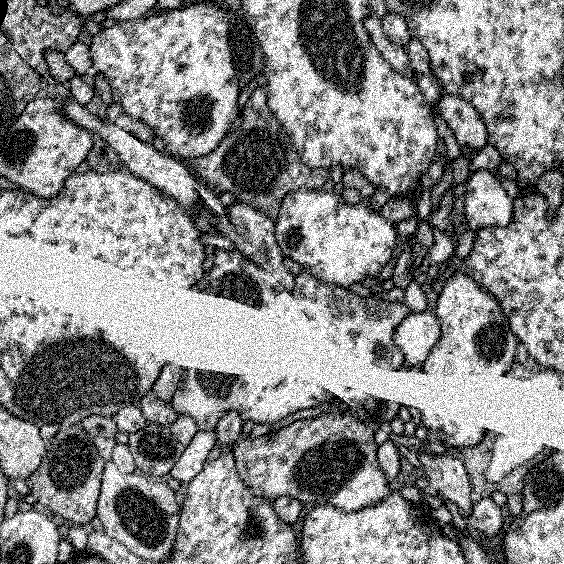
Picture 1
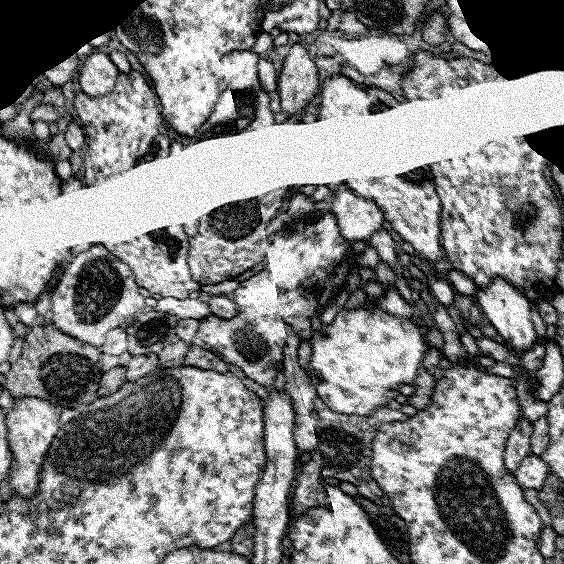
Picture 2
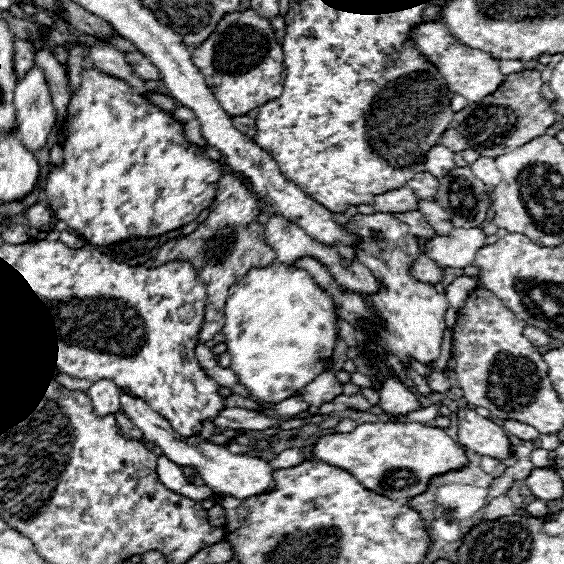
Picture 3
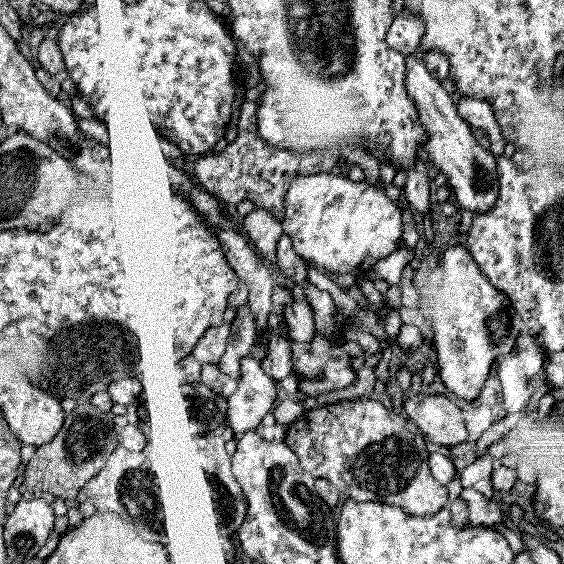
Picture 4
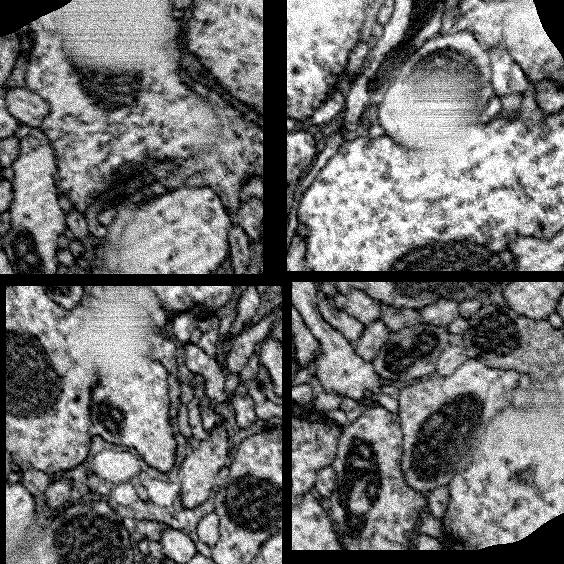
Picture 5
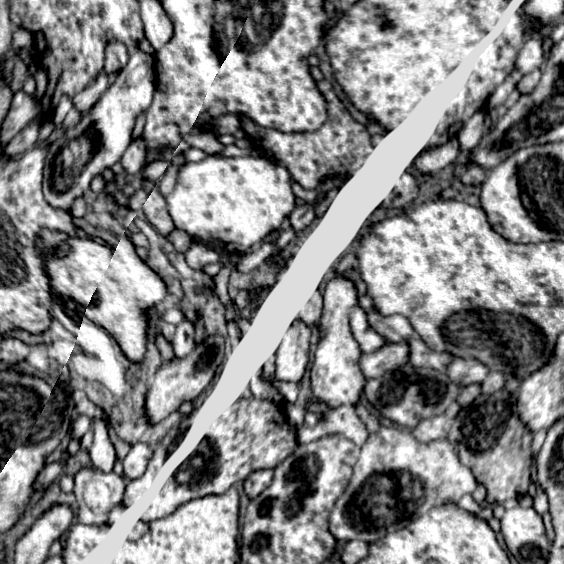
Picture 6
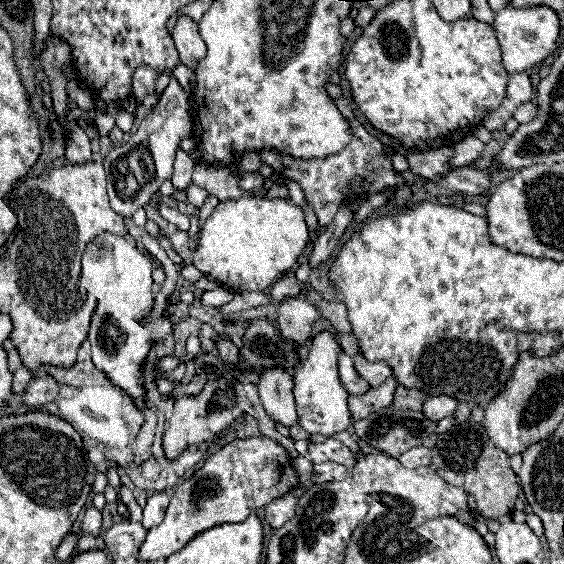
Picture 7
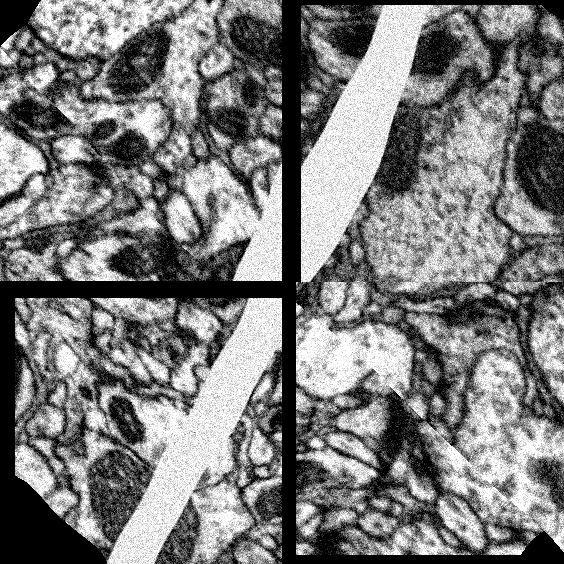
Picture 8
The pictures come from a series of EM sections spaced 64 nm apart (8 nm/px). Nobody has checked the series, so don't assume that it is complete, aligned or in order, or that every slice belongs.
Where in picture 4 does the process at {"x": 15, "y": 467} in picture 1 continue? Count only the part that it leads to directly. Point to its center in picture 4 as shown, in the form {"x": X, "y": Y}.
{"x": 35, "y": 417}

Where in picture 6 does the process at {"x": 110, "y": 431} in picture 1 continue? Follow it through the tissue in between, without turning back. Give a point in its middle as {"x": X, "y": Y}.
{"x": 494, "y": 381}

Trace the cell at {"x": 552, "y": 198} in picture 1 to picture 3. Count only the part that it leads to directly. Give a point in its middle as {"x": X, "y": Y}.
{"x": 218, "y": 552}

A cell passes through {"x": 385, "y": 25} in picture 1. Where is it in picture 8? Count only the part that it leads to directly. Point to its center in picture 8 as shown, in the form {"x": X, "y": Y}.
{"x": 455, "y": 513}

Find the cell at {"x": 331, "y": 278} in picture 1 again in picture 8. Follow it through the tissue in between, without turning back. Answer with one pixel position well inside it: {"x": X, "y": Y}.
{"x": 334, "y": 343}

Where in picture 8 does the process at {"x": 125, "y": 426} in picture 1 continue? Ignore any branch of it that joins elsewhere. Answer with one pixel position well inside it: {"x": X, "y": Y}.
{"x": 307, "y": 105}

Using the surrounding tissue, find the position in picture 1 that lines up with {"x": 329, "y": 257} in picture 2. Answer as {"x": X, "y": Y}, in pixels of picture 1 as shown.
{"x": 369, "y": 328}

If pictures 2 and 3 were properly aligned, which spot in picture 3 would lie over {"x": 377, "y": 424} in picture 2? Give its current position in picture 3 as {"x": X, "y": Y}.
{"x": 216, "y": 306}

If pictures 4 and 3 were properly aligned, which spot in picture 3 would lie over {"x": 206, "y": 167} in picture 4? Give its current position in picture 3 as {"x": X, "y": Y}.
{"x": 226, "y": 188}

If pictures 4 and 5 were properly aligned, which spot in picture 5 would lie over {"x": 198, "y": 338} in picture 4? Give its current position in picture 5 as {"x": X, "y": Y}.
{"x": 370, "y": 298}

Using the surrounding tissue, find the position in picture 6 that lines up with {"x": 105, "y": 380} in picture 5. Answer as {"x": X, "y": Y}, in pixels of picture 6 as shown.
{"x": 78, "y": 285}

